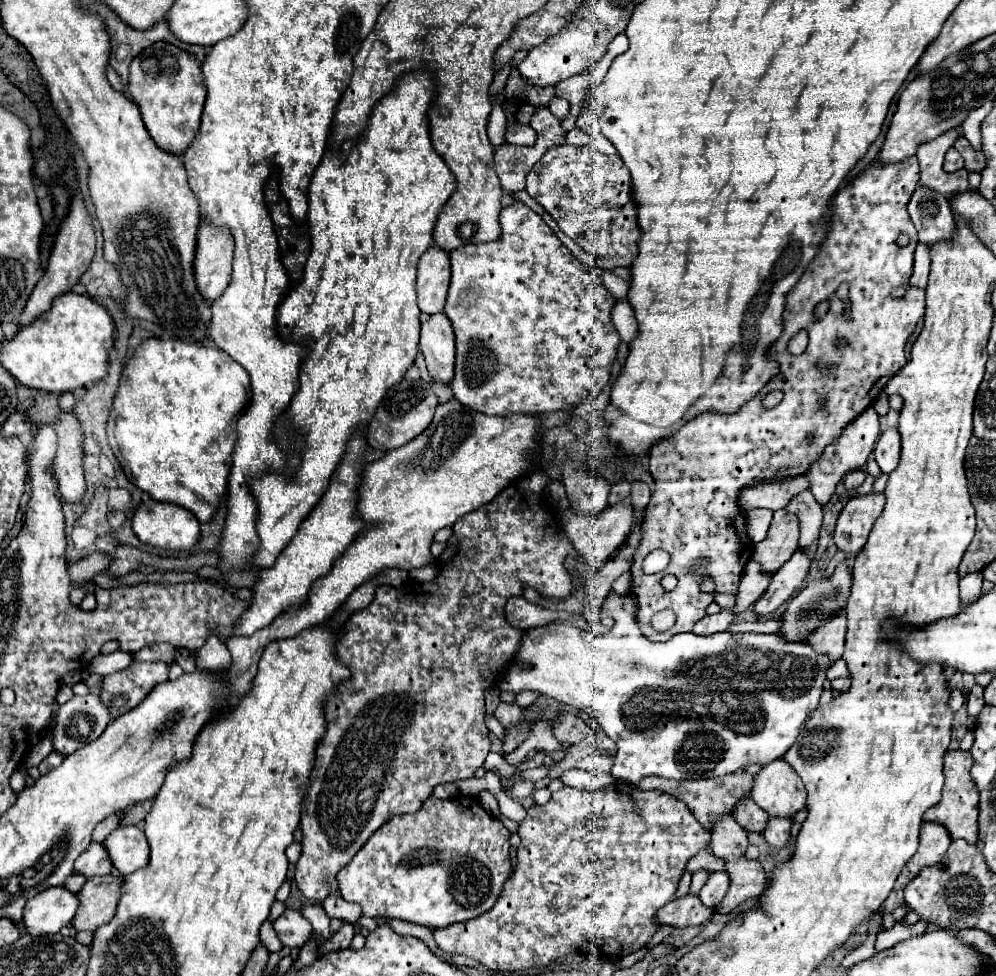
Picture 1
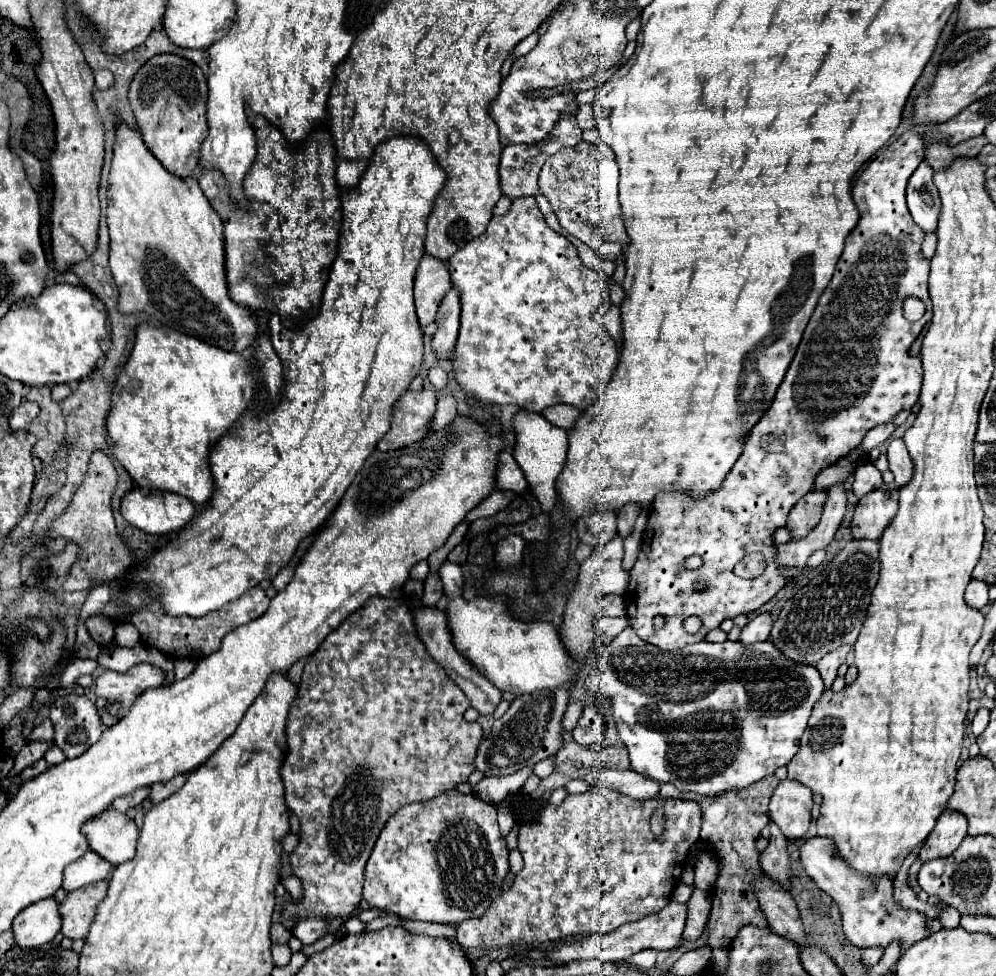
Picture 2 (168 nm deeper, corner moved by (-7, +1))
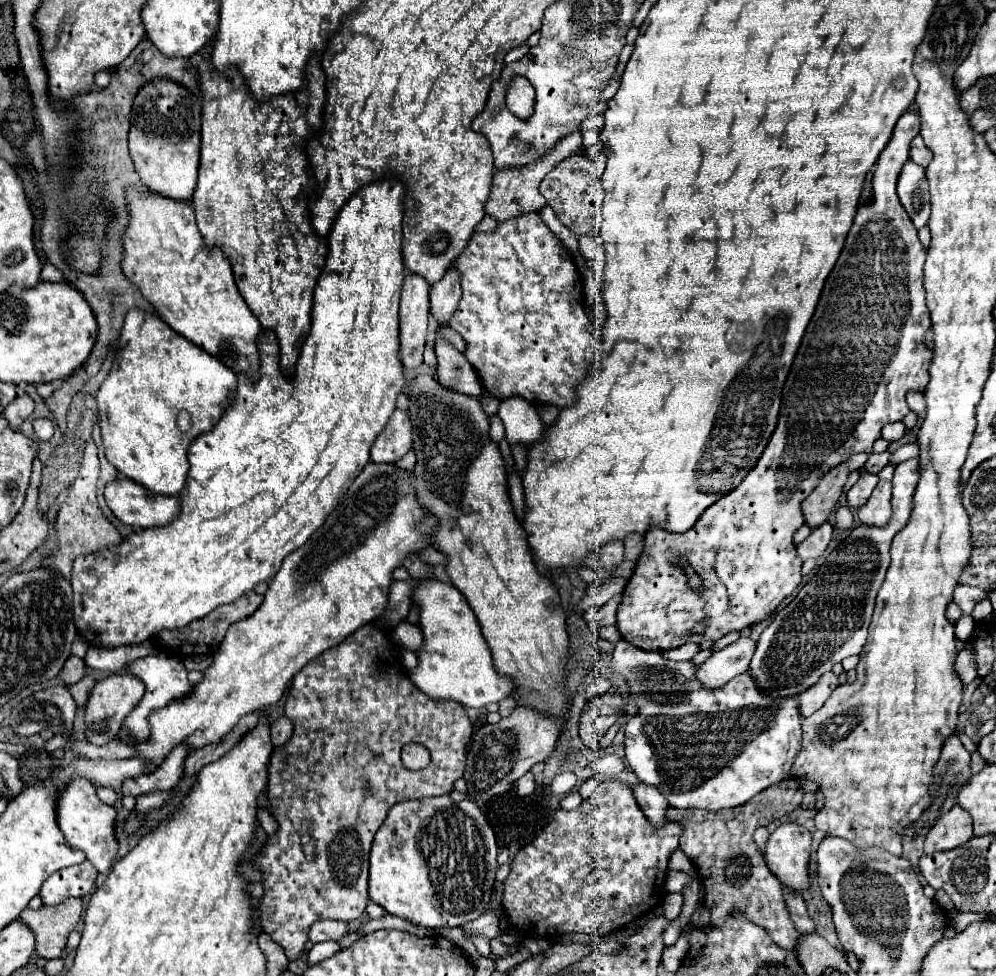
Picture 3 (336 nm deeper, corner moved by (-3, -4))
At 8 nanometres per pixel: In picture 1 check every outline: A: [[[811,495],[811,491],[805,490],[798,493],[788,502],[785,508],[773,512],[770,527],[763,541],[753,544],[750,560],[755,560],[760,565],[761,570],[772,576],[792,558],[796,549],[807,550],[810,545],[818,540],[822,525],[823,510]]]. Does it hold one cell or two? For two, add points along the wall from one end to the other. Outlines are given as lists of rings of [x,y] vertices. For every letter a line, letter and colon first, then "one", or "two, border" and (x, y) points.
A: two, border (785, 507), (796, 516), (798, 521), (799, 547)

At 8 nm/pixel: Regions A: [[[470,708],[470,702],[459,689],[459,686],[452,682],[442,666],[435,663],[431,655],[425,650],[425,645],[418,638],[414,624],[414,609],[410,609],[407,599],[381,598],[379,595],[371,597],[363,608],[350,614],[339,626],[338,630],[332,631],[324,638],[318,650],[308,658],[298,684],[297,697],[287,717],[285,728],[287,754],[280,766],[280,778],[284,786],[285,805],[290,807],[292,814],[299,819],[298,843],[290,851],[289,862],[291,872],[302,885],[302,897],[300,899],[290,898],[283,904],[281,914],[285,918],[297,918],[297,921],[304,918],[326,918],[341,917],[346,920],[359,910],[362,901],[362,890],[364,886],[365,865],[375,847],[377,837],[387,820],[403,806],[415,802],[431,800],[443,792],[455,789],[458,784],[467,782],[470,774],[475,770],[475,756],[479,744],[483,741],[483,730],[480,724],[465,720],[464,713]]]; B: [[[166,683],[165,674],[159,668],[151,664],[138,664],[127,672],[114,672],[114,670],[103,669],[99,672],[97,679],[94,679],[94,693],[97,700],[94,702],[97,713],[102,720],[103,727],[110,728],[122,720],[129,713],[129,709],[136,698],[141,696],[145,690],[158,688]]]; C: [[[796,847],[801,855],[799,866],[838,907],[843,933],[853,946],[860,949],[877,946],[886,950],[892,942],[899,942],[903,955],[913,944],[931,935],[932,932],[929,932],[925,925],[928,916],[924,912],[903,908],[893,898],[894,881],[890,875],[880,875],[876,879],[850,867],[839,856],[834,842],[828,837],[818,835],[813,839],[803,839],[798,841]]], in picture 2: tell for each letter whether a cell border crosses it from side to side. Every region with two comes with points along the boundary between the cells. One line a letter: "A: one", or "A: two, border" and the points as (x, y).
A: one
B: one
C: one

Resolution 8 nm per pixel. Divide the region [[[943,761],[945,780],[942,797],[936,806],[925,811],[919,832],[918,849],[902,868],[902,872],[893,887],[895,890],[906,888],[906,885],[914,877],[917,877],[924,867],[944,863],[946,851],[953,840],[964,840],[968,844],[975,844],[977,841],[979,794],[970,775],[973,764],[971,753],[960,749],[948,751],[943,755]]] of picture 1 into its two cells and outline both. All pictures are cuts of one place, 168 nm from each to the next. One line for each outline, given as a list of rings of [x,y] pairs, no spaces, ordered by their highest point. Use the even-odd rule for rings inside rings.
[[[960,749],[945,752],[943,755],[943,793],[939,803],[925,811],[923,822],[938,823],[948,830],[950,839],[964,840],[968,844],[975,844],[977,841],[977,823],[979,815],[979,794],[971,779],[970,769],[973,759],[970,751]]]
[[[923,822],[919,832],[918,849],[902,868],[893,889],[906,888],[924,867],[944,863],[946,851],[952,841],[948,830],[942,825]]]

